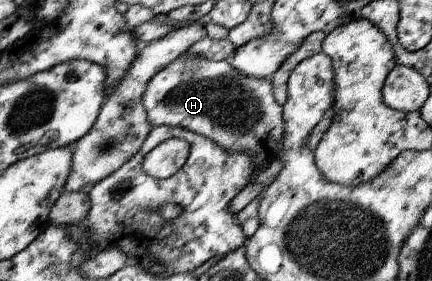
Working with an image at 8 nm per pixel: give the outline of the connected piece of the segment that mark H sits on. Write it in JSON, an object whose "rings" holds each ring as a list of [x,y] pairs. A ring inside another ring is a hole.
{"rings":[[[185,52],[175,59],[169,67],[161,69],[149,83],[144,103],[152,127],[179,126],[186,130],[208,137],[221,144],[228,152],[245,151],[251,157],[251,165],[262,172],[284,146],[286,121],[284,106],[275,99],[275,87],[268,77],[249,77],[241,75],[229,60],[213,61],[201,59],[197,55]]]}

